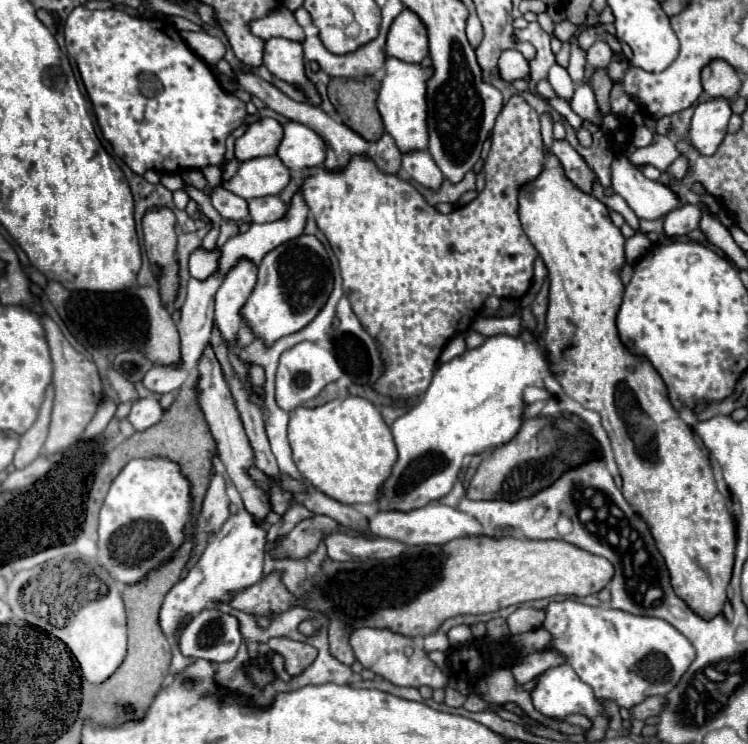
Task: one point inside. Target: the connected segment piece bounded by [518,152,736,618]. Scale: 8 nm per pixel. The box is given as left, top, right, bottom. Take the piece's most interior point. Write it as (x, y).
(667, 478)

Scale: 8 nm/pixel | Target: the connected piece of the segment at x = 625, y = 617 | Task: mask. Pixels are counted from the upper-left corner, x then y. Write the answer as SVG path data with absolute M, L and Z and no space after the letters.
M574 600L552 602L546 608L546 620L542 628L548 628L548 632L556 632L556 636L560 636L560 640L556 640L556 644L552 644L550 650L560 652L566 658L566 662L572 664L572 668L576 668L580 680L594 688L600 700L614 700L622 708L632 708L644 702L648 696L668 694L680 682L682 674L696 658L692 642L666 620L634 616L608 606L586 606Z

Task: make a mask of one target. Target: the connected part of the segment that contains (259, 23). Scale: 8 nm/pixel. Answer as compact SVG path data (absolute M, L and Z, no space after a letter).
M280 6L276 12L272 12L272 16L254 20L250 24L250 30L262 40L282 36L282 38L288 38L288 40L294 40L294 42L300 42L300 44L304 42L302 26L298 26L294 14L284 6Z

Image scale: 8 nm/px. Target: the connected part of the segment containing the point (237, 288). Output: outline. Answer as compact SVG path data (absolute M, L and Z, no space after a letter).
M242 260L224 276L224 282L216 292L216 324L232 348L238 348L238 330L244 322L240 310L254 290L256 276L258 268L250 260Z

